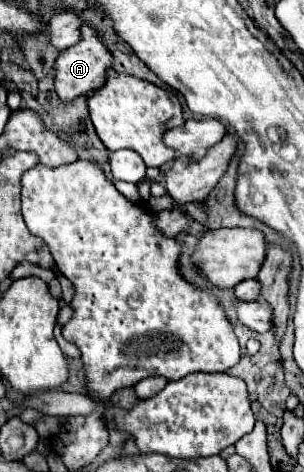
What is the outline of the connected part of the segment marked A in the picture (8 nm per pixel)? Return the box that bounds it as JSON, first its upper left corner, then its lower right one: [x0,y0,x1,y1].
[55,24,113,102]

